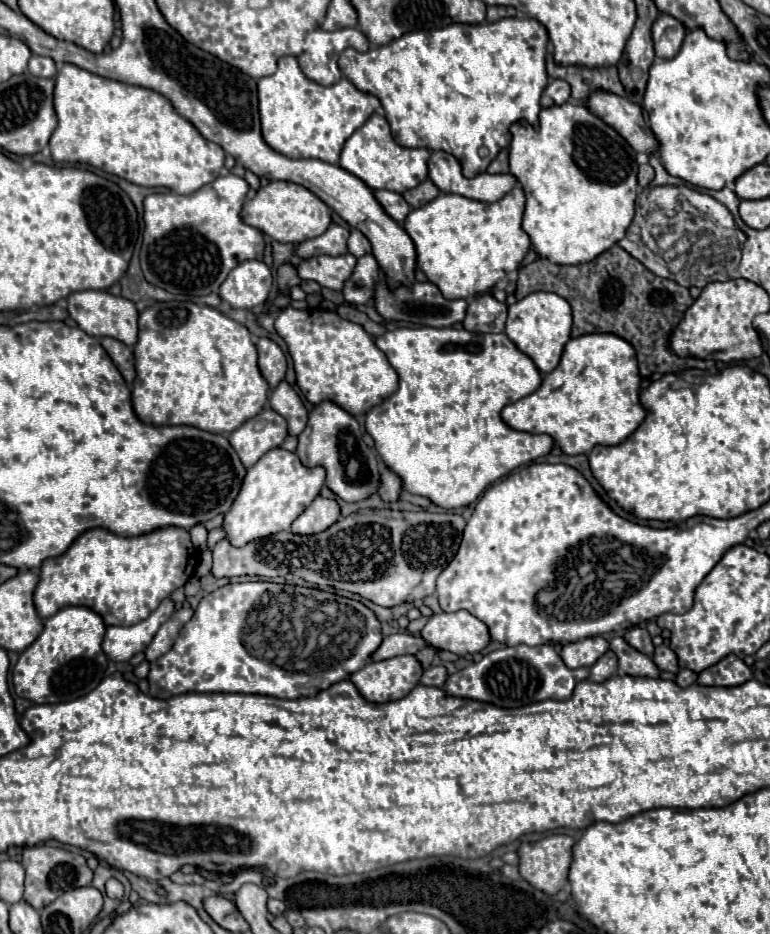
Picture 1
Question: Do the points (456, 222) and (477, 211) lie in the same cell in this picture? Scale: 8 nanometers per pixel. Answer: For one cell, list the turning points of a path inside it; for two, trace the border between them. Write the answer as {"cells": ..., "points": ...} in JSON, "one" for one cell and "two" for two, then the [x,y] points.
{"cells":"one","points":[[481,215]]}

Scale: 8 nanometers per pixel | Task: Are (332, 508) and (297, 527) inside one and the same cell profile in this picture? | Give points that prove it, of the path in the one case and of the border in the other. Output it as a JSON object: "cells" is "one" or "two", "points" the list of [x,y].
{"cells":"one","points":[[316,514]]}

